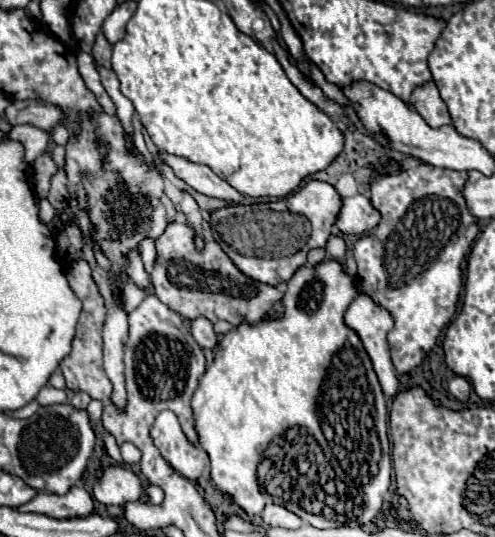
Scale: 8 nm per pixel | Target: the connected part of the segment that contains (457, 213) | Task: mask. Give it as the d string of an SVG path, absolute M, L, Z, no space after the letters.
M406 157L398 173L384 173L370 183L370 201L380 211L380 223L358 237L354 243L354 259L358 265L356 285L368 293L378 305L394 315L394 329L388 333L392 363L398 373L408 373L434 347L440 331L456 313L456 303L462 291L462 261L478 235L476 217L468 211L462 189L468 181L468 171L450 171L428 165L416 157Z

